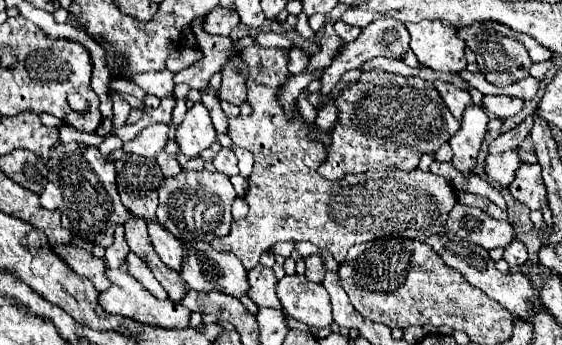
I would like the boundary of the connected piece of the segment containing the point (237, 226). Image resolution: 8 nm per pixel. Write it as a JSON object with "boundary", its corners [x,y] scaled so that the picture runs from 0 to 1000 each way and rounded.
{"boundary":[[[434,136],[427,154],[427,171],[441,183],[441,299],[448,304],[452,328],[445,339],[420,339],[406,345],[406,380],[402,391],[413,403],[416,420],[441,432],[452,449],[452,496],[441,513],[441,554],[438,554],[438,588],[445,600],[441,623],[427,641],[413,646],[413,670],[399,693],[381,693],[377,716],[384,728],[406,728],[416,733],[438,780],[448,780],[459,768],[463,739],[477,728],[495,699],[552,699],[566,722],[580,722],[601,762],[616,751],[616,733],[626,710],[665,699],[687,681],[715,681],[730,693],[744,693],[762,704],[797,774],[819,780],[819,791],[851,838],[858,838],[868,861],[883,867],[893,890],[900,890],[915,919],[925,925],[947,925],[950,901],[964,890],[957,872],[954,838],[943,826],[940,803],[929,791],[890,791],[879,774],[879,757],[872,751],[868,728],[861,716],[851,716],[843,704],[833,704],[819,693],[815,681],[804,681],[804,670],[794,664],[797,612],[811,594],[811,565],[804,536],[772,501],[754,501],[747,490],[740,496],[673,496],[673,501],[644,501],[644,507],[616,507],[605,525],[584,525],[573,507],[566,507],[566,478],[580,461],[577,420],[569,409],[555,409],[559,397],[573,397],[566,368],[544,368],[527,333],[520,351],[509,345],[502,304],[491,293],[491,258],[509,235],[512,223],[512,148],[509,142],[473,142],[473,136]]]}

